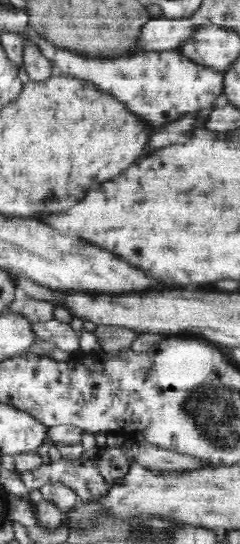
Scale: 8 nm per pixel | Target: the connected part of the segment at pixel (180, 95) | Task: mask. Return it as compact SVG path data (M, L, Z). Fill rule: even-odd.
M31 24L17 31L24 45L34 45L49 61L56 73L62 77L77 78L99 89L102 93L111 94L125 105L130 113L154 128L161 128L170 120L178 119L187 112L203 110L206 115L214 108L215 99L222 93L224 72L215 71L207 66L195 63L178 50L151 51L149 53L112 57L89 56L71 48L57 46L47 36L36 31Z

